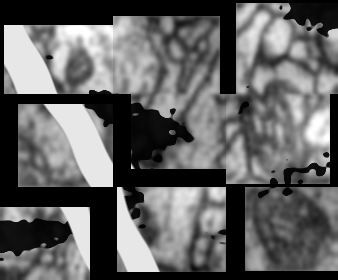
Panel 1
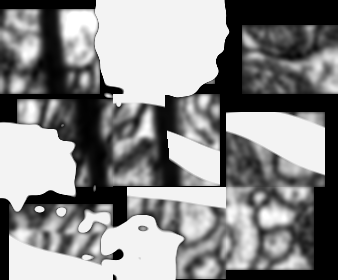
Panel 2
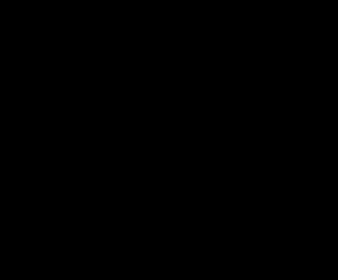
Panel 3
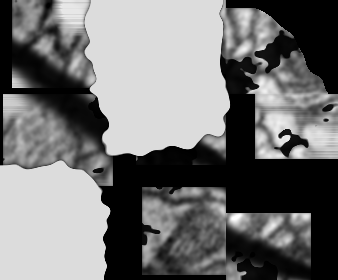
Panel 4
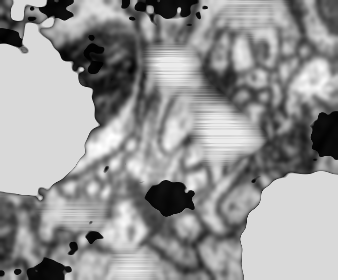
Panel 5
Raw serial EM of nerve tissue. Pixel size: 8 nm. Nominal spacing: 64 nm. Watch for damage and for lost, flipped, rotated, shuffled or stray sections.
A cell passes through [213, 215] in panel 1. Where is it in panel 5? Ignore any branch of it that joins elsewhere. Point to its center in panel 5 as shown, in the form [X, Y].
[247, 198]

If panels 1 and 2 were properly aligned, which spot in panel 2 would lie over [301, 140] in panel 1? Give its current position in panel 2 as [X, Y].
[275, 178]

